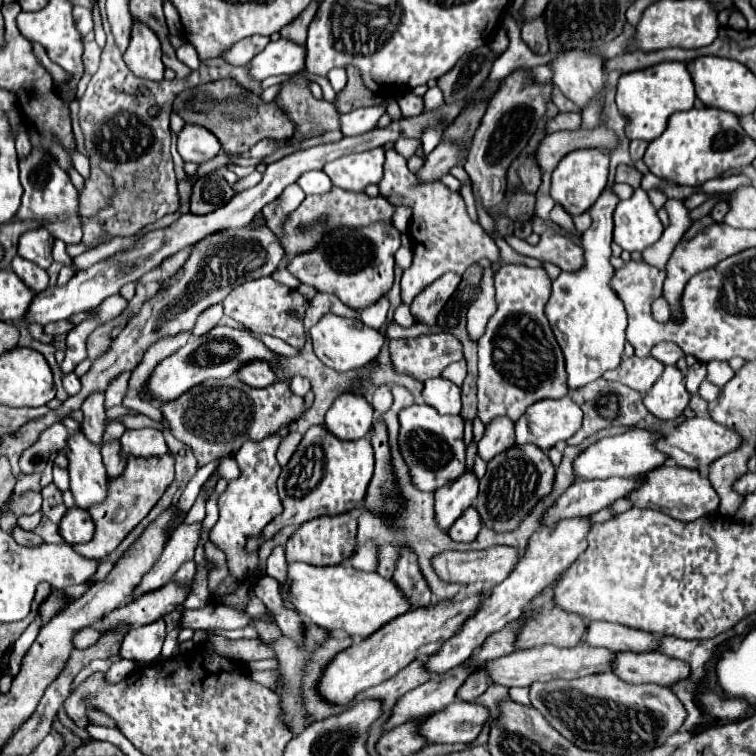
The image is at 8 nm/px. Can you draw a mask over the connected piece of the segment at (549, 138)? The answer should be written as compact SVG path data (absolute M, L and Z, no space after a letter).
M607 127L597 129L577 129L577 131L559 131L553 135L545 135L545 139L539 143L535 153L535 163L541 167L541 171L553 173L557 163L575 149L585 147L605 147L611 151L617 145L617 137Z

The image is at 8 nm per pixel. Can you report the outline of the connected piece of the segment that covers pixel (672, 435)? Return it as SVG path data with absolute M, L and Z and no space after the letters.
M691 417L685 419L681 425L677 425L673 431L665 433L661 439L657 439L655 447L669 457L671 463L687 469L705 469L725 453L737 449L741 445L741 439L735 431L729 431L727 427L721 427L711 417Z

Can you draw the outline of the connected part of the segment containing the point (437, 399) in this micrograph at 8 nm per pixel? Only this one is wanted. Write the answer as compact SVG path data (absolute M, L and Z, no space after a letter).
M435 377L425 381L423 401L435 407L441 415L459 415L461 413L461 387L449 379Z

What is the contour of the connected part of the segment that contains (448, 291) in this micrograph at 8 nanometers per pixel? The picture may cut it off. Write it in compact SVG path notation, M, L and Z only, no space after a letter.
M445 273L441 279L425 287L425 291L421 291L421 295L417 295L417 299L413 299L411 303L413 317L425 325L437 325L437 317L443 311L449 297L455 293L459 281L459 275Z

